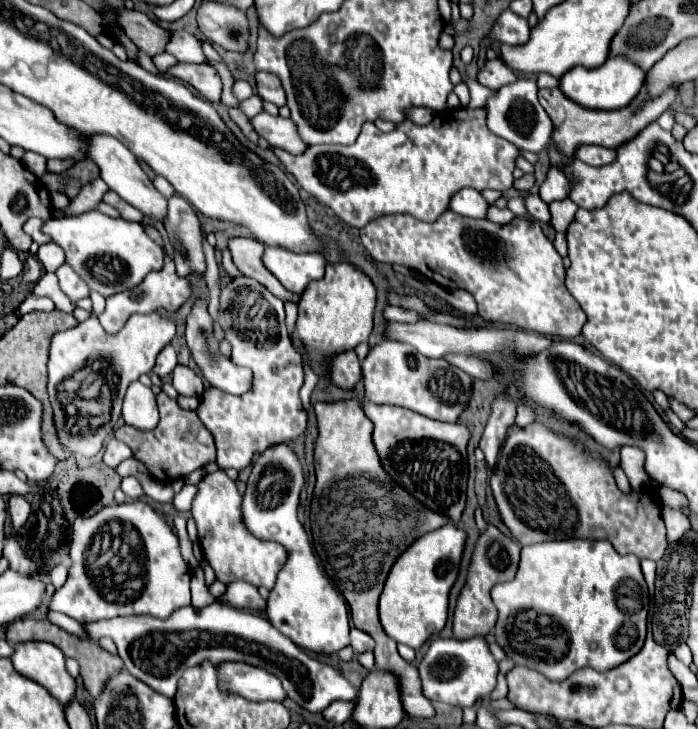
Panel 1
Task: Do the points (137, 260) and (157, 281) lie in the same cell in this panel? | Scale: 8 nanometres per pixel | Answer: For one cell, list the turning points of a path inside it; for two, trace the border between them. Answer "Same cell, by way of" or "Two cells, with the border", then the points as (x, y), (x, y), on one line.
Two cells, with the border (105, 299), (124, 292), (124, 290), (135, 288), (138, 284), (142, 283), (142, 280), (149, 273), (159, 270), (163, 266), (163, 249)

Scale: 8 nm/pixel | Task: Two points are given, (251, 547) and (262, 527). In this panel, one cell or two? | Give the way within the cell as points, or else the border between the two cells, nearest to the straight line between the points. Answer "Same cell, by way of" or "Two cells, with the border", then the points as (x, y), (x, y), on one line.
Two cells, with the border (243, 495), (241, 517), (246, 530), (260, 540), (279, 542), (286, 548), (287, 560), (277, 575), (274, 587), (270, 590)

